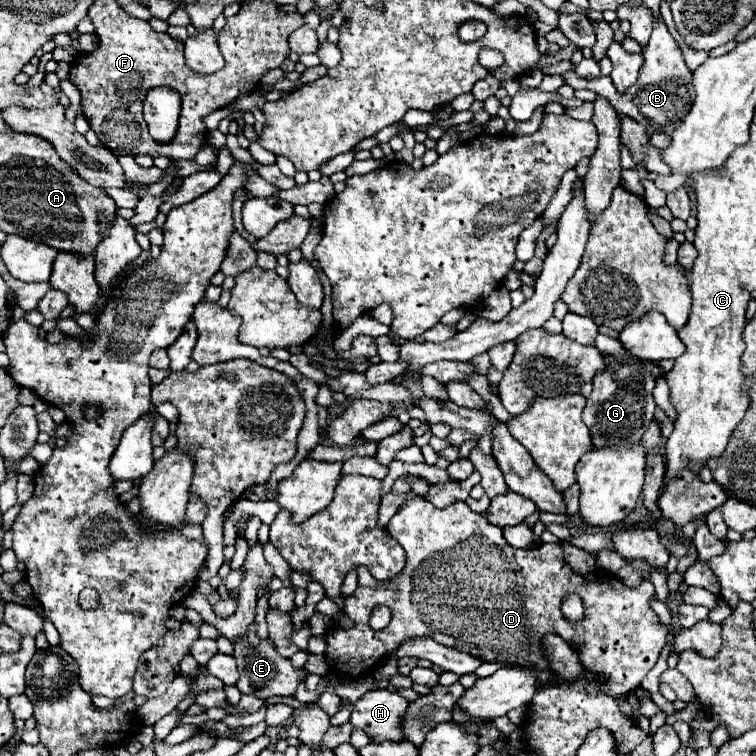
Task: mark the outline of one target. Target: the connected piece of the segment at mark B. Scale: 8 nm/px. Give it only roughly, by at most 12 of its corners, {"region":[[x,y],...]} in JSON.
{"region":[[664,22],[644,48],[638,88],[566,72],[616,112],[672,134],[694,100],[692,72]]}

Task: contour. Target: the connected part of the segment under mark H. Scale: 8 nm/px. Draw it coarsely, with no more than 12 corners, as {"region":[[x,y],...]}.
{"region":[[388,688],[366,692],[350,724],[370,742],[404,740],[408,700]]}

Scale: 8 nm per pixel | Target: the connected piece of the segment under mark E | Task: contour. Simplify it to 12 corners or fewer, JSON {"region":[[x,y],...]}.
{"region":[[256,634],[234,640],[242,694],[296,698],[308,676]]}

